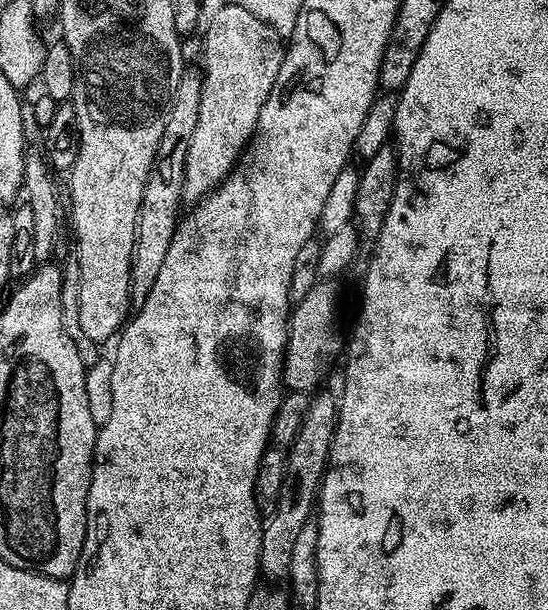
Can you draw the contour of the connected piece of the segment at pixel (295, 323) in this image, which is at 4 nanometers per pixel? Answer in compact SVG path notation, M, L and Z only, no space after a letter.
M330 280L317 281L308 296L290 311L290 339L286 342L286 356L282 360L282 381L287 391L313 391L326 374L325 366L330 354L338 350L338 334L334 331L338 290L334 284Z

